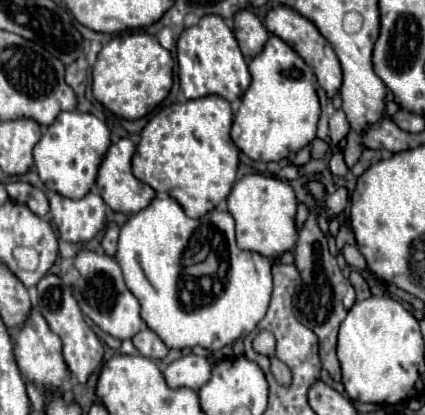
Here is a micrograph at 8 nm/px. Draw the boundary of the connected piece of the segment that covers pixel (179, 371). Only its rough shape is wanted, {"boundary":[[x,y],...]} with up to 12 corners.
{"boundary":[[187,353],[169,363],[171,389],[199,391],[211,377],[205,357]]}

